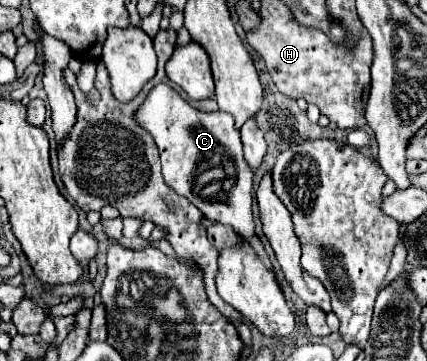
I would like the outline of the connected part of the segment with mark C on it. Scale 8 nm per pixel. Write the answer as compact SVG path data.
M157 85L137 111L137 123L153 135L161 155L163 179L171 189L187 197L205 219L231 225L243 237L257 235L251 219L253 173L245 165L239 131L229 113L203 113L191 107L173 87Z

